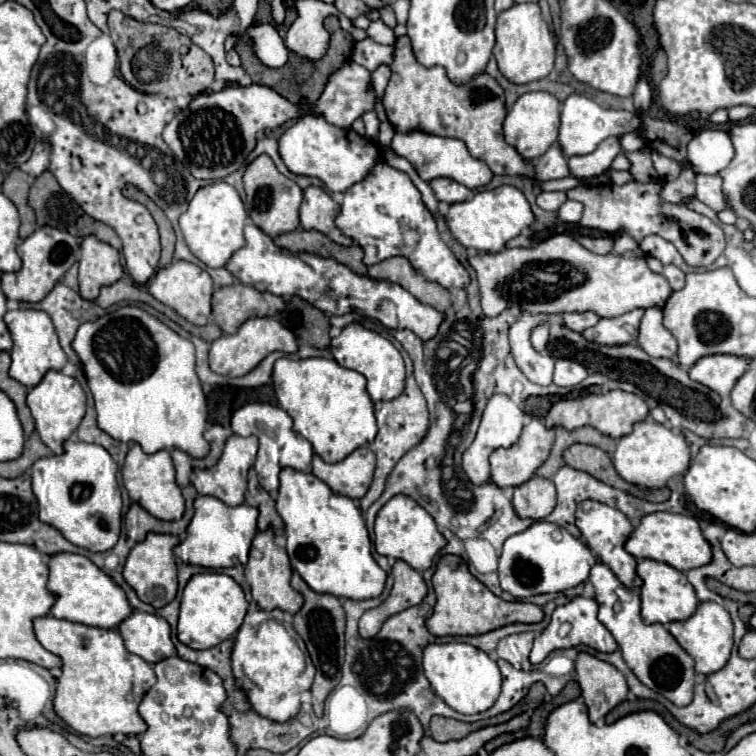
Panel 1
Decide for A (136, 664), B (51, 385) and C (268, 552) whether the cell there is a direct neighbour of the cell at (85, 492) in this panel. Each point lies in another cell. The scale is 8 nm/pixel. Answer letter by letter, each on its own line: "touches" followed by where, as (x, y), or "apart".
A: apart
B: touches (63, 448)
C: apart

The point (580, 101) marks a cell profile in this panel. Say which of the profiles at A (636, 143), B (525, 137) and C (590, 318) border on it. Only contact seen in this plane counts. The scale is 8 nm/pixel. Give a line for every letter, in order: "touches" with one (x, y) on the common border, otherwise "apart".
A: touches (629, 131)
B: touches (560, 121)
C: apart

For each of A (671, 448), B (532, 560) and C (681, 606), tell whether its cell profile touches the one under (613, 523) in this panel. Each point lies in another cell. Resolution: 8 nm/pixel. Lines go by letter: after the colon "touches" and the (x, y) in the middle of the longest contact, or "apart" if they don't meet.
A: apart
B: touches (590, 549)
C: touches (638, 575)

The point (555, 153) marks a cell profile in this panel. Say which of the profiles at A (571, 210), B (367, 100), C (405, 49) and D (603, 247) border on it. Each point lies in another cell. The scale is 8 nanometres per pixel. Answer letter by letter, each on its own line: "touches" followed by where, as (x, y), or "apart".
A: apart
B: apart
C: touches (534, 169)
D: apart

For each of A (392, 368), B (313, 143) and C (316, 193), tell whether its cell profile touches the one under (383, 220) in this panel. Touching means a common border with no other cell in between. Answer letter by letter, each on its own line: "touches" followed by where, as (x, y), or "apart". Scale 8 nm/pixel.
A: apart
B: touches (364, 179)
C: touches (338, 227)

